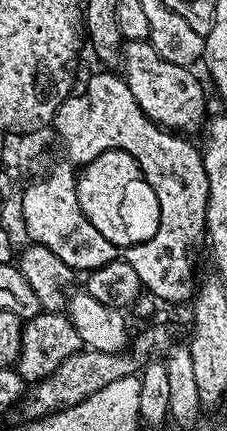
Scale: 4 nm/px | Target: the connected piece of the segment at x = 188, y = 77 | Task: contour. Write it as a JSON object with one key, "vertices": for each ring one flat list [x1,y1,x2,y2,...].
{"vertices":[[143,39,125,42,122,47,122,78,142,110,161,127,173,132,192,134,204,123,204,87,196,80,195,70,166,61,151,43]]}

